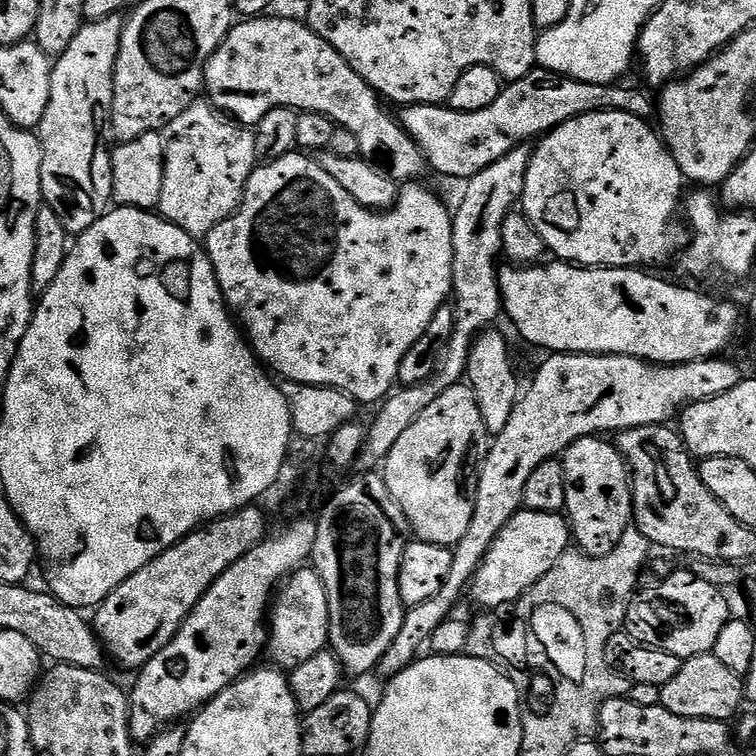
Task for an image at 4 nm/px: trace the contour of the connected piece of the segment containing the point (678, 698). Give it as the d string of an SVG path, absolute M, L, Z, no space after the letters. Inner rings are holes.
M714 655L695 656L689 660L683 661L678 670L678 674L674 674L674 678L670 678L670 682L666 682L666 686L660 688L660 707L670 710L670 714L678 714L678 718L702 718L703 720L723 720L731 721L731 716L740 708L740 703L745 703L744 694L745 681L738 674L734 674L734 670L730 670L723 662L718 662L718 658Z

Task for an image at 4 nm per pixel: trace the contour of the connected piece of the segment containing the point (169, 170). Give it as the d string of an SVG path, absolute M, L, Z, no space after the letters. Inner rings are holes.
M197 99L174 122L162 130L164 141L164 177L162 194L158 205L159 215L174 226L186 230L186 234L197 238L207 238L210 230L240 209L248 179L258 166L254 154L254 131L251 127L237 124L227 115L221 114L208 103L207 99Z

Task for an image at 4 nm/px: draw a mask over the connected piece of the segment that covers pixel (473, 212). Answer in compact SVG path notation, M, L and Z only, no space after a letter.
M521 146L510 150L498 162L490 162L486 170L474 174L463 185L464 197L460 205L454 208L452 218L452 237L454 238L454 266L452 267L452 296L456 325L444 351L444 357L438 362L434 374L426 382L411 386L400 386L379 405L376 417L366 428L364 446L358 457L359 463L368 470L375 469L394 450L398 438L410 430L410 426L450 386L461 383L468 370L468 355L472 343L481 332L491 329L496 319L502 316L500 298L500 274L496 259L502 256L502 221L521 203L526 182L526 170L530 166L533 149Z

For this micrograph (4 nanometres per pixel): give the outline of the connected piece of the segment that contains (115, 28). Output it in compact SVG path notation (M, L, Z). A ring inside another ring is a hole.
M120 14L88 20L52 65L50 102L38 129L44 147L40 194L70 234L90 230L113 203L112 148L108 136L110 140L114 74L124 22L125 17Z

